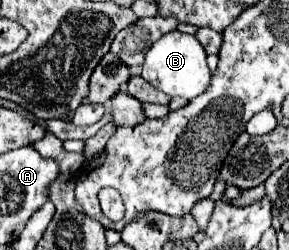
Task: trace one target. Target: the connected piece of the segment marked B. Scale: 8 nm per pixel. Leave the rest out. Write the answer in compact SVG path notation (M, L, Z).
M174 30L162 36L162 40L158 40L146 52L146 60L142 64L142 78L168 96L180 96L184 100L192 100L208 90L212 72L206 64L206 52L202 44L196 40L196 36L180 34L178 30Z

